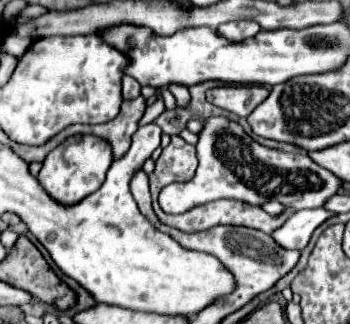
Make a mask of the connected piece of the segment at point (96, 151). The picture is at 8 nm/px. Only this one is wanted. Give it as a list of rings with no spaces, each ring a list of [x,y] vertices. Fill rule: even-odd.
[[[71,135],[47,155],[37,179],[55,201],[71,205],[103,185],[111,163],[111,145],[105,139],[99,139],[95,135]]]

